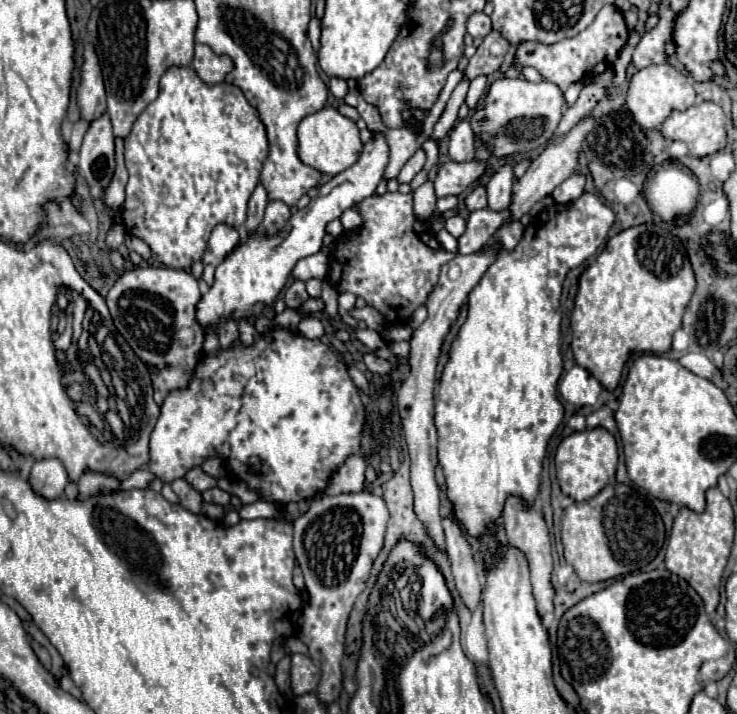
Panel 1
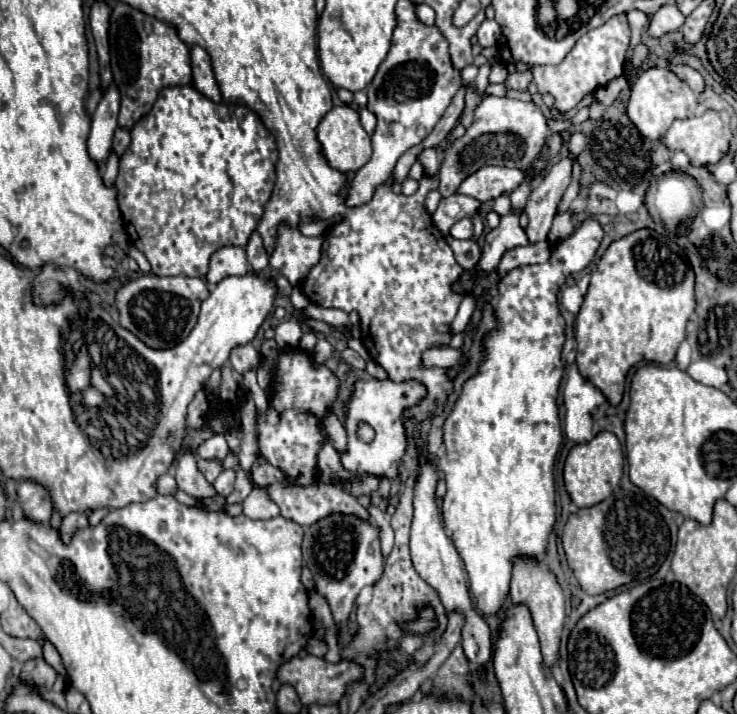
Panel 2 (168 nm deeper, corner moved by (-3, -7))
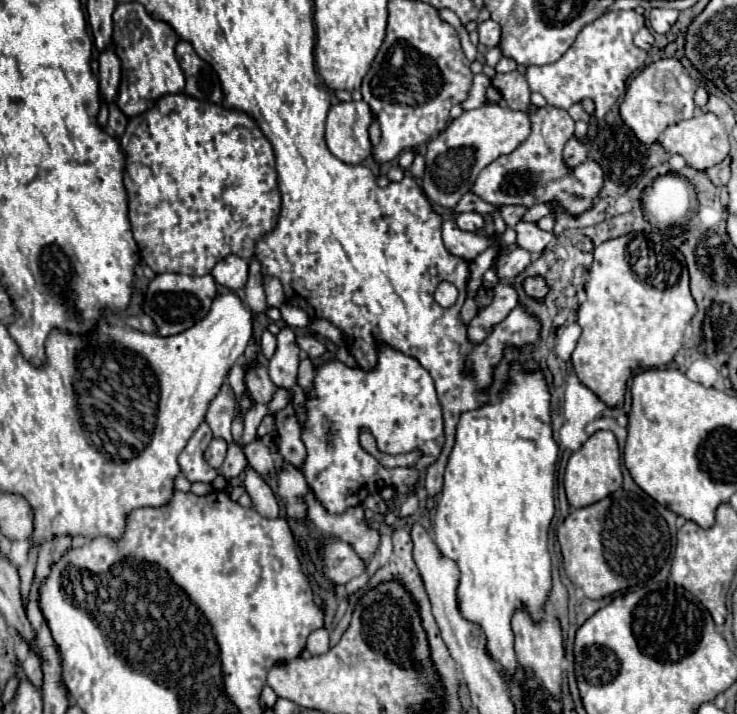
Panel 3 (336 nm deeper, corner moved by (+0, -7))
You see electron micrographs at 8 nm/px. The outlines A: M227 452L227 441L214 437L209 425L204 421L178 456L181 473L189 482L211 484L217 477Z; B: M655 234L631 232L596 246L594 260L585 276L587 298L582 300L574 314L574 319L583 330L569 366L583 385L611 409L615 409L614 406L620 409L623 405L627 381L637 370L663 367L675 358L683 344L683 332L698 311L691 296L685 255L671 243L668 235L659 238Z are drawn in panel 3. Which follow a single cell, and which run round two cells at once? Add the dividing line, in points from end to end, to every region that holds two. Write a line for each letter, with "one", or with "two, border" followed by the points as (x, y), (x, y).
A: two, border (213, 436), (204, 451), (204, 459), (217, 471)
B: one

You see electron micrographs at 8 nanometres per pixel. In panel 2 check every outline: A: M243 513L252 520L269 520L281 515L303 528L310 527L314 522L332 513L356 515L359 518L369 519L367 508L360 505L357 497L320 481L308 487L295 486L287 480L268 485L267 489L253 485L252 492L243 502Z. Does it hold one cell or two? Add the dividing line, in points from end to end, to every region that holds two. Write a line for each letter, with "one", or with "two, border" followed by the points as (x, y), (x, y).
A: two, border (266, 489), (267, 495), (277, 506), (281, 514)

